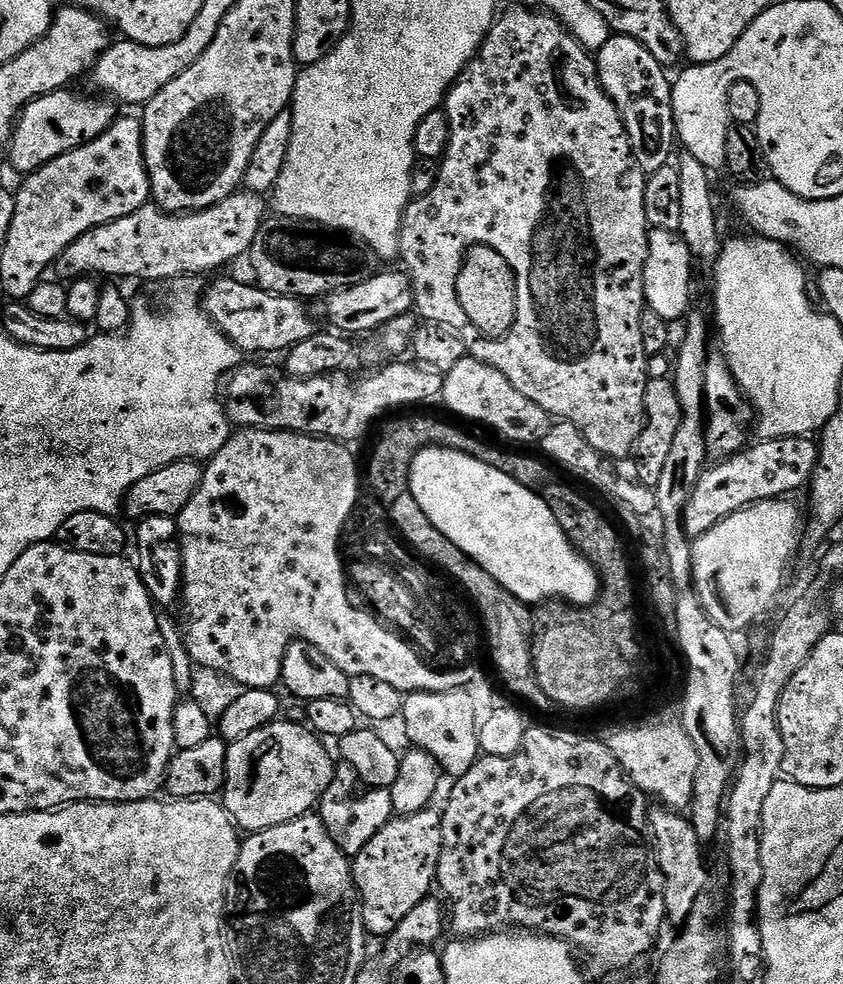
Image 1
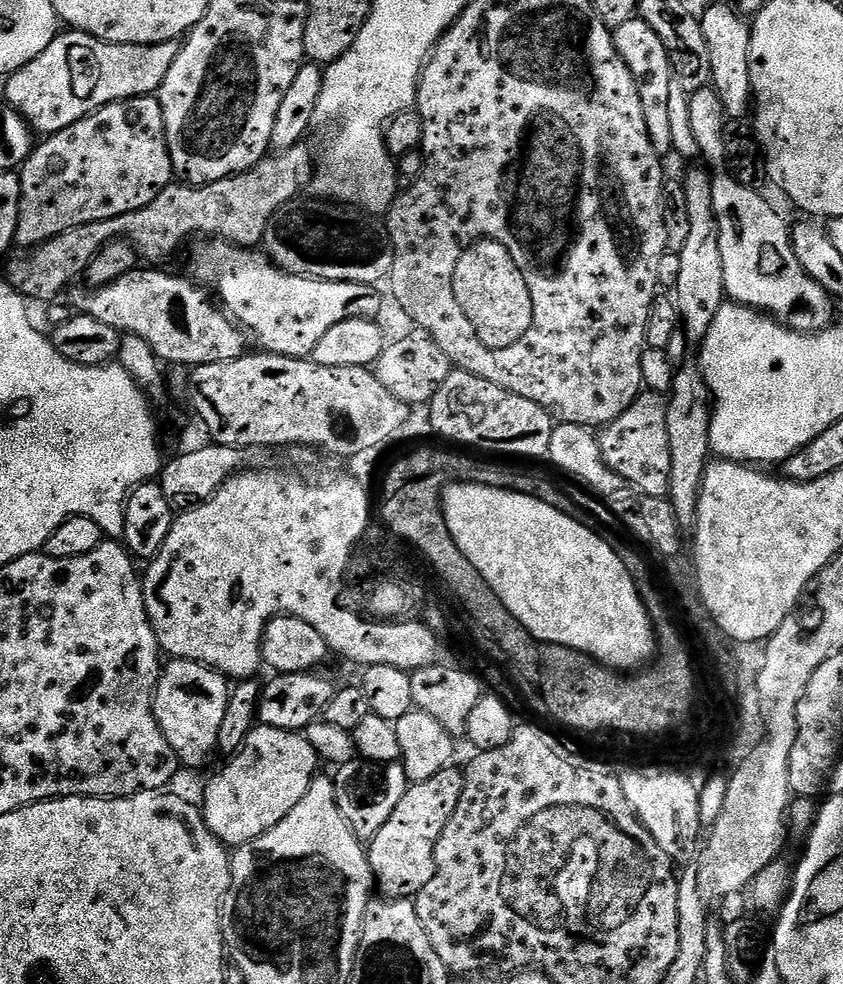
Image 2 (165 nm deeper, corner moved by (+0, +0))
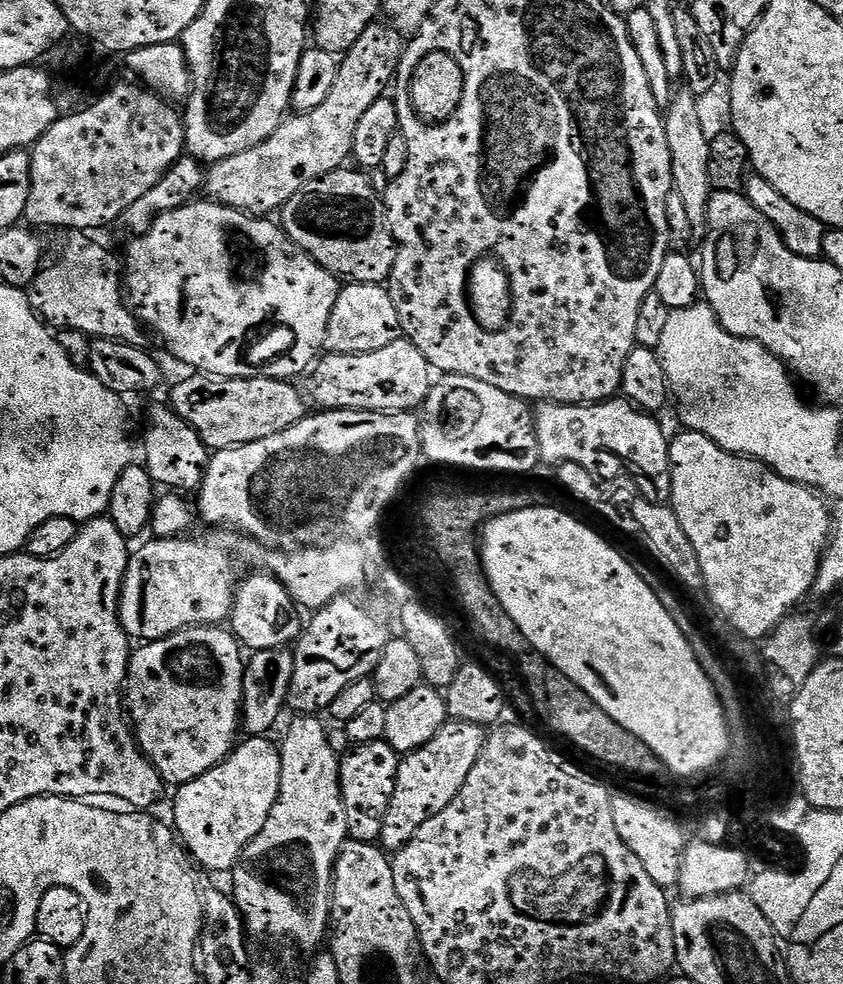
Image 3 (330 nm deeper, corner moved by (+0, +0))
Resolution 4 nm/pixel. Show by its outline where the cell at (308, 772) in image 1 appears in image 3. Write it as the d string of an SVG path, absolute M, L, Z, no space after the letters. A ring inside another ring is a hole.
M263 736L241 739L218 766L175 789L176 801L172 804L175 831L186 852L188 847L187 855L212 872L227 873L235 868L244 847L266 826L266 818L270 818L282 782L280 750L270 741Z

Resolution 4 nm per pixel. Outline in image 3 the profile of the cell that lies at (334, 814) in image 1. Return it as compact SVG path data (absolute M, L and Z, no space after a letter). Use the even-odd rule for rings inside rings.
M385 739L357 744L340 756L340 789L351 839L367 844L379 841L390 798L394 798L400 761L401 757Z

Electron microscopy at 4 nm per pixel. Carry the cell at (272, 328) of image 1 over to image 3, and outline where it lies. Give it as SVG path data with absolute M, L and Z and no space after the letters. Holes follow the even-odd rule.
M72 234L68 245L60 252L53 264L45 263L36 273L27 289L32 309L45 324L56 330L80 332L83 336L97 340L121 340L127 344L143 345L146 336L145 325L141 324L136 313L126 303L126 289L122 279L122 260L108 248L95 244L92 240L83 240L83 235Z

